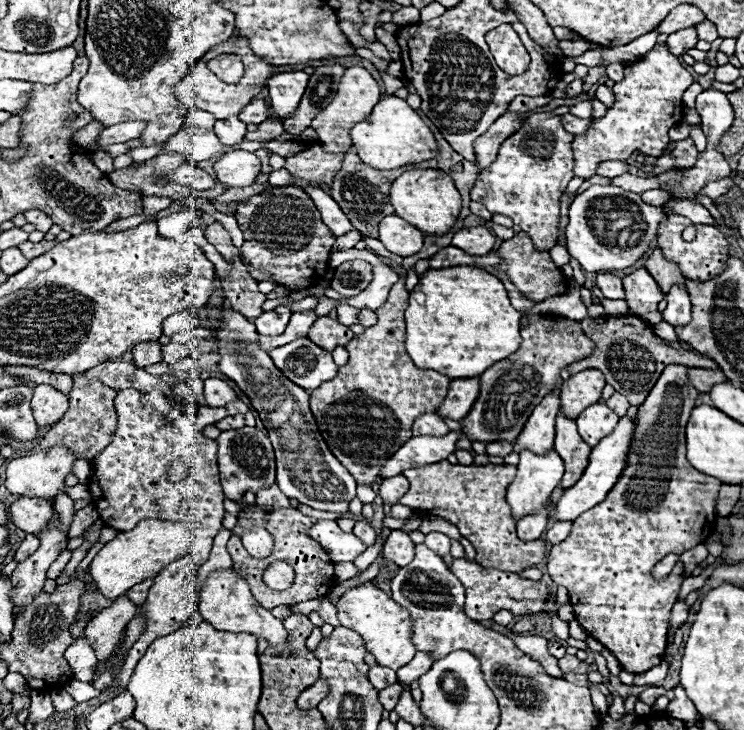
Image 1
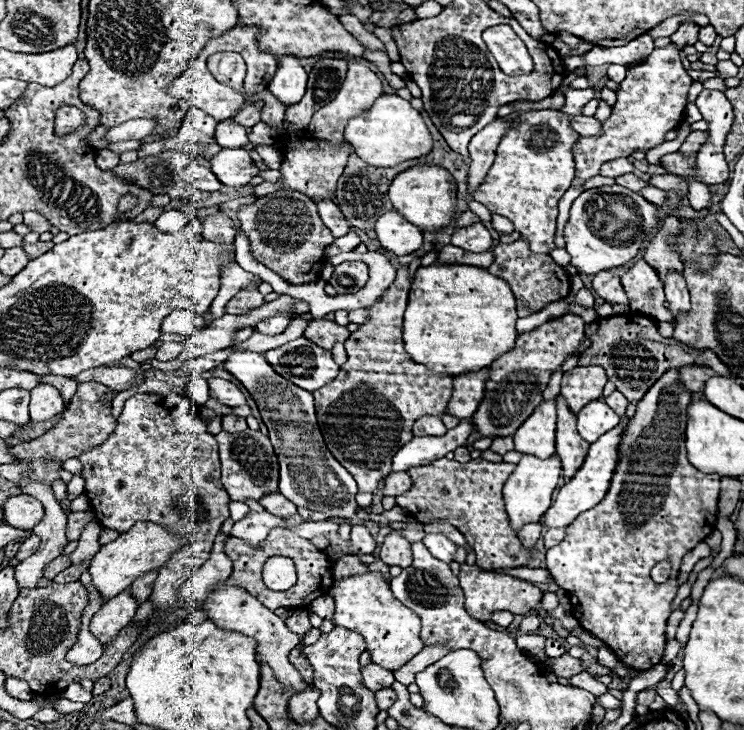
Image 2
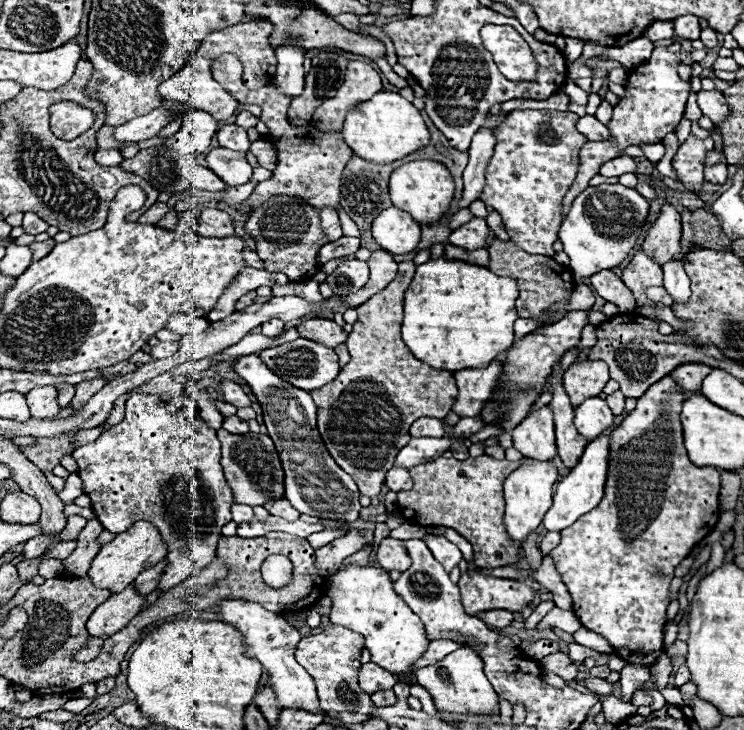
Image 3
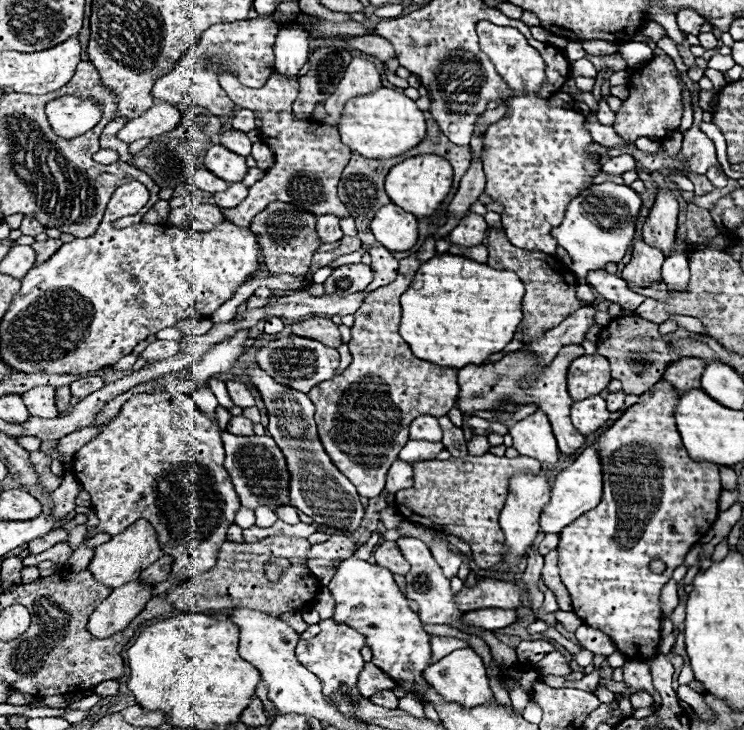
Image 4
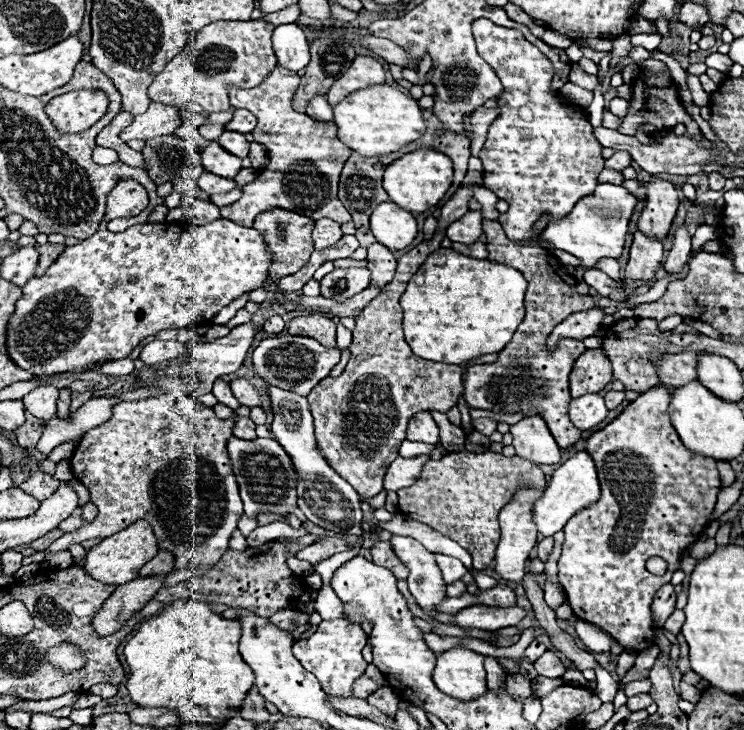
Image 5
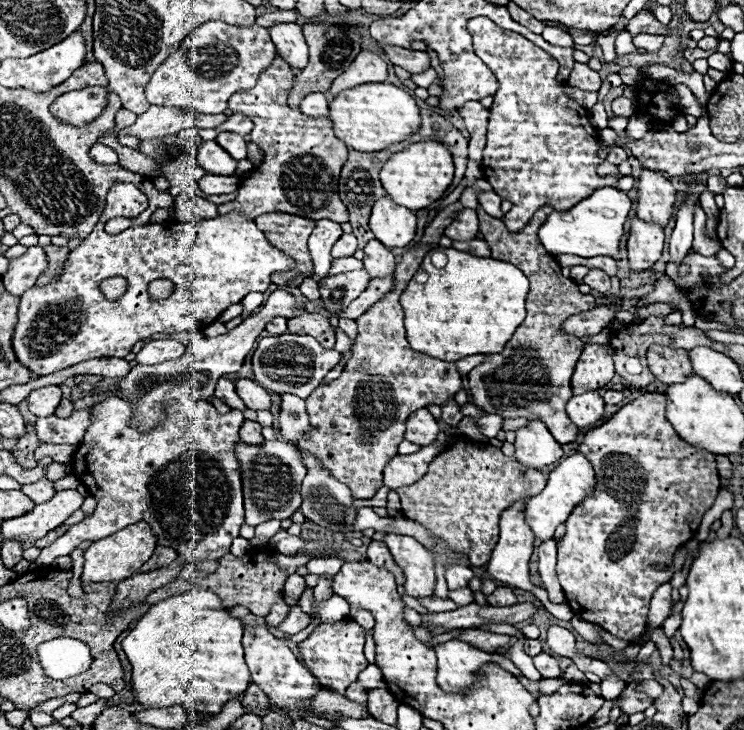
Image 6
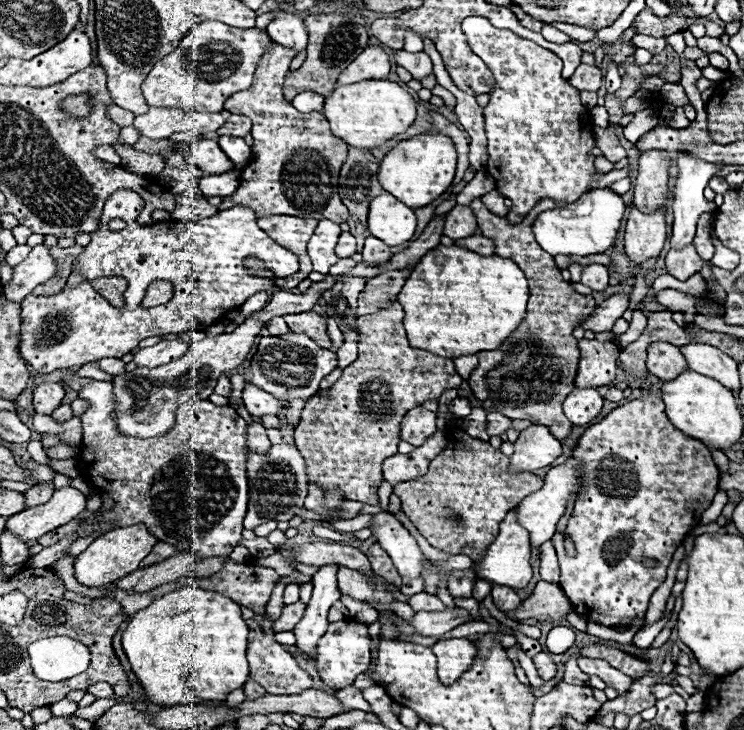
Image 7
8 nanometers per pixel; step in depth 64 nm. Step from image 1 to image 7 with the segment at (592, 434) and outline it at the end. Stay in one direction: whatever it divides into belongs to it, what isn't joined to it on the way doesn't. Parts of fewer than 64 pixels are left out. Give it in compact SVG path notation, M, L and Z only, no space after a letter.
M576 388L564 400L564 414L574 426L582 426L600 414L602 402L604 398L594 388Z

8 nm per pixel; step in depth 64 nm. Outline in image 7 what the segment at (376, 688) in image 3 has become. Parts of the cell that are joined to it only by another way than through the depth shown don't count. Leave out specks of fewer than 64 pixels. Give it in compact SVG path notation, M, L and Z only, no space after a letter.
M354 686L338 690L334 696L340 700L344 710L368 710L368 702L362 698L362 692Z

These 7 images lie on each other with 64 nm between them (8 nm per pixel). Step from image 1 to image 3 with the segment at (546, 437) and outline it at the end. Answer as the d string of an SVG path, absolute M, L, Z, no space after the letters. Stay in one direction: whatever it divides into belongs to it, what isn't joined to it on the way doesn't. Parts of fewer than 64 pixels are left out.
M548 406L528 414L522 424L512 430L514 448L526 458L554 460L556 440L554 440L554 420Z

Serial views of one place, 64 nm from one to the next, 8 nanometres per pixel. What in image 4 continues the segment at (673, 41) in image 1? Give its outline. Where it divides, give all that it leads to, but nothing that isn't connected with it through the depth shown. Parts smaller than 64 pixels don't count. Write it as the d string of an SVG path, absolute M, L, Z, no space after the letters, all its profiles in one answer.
M682 8L678 14L678 26L684 34L700 34L700 26L706 22L704 16L700 16L696 10L692 8Z

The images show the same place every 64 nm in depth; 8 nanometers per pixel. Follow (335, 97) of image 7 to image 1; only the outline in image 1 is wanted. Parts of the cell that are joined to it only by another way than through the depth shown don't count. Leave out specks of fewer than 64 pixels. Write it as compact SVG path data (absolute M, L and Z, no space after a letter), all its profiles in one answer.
M384 96L374 106L372 114L366 120L356 122L352 126L350 138L362 162L376 170L394 170L404 164L416 164L416 162L430 160L438 154L438 144L430 128L422 122L416 110L412 110L408 102L398 96Z

